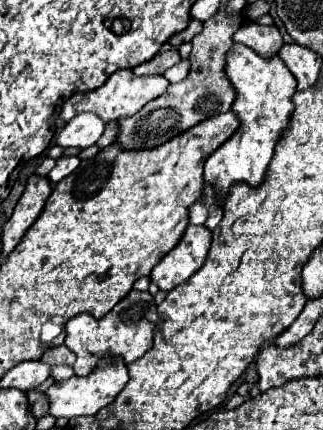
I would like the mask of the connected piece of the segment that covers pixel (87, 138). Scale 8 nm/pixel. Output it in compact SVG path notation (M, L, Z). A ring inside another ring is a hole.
M81 114L65 124L55 144L61 148L81 148L83 150L83 148L93 146L101 138L103 130L105 130L103 120L97 120L97 116L93 114Z

